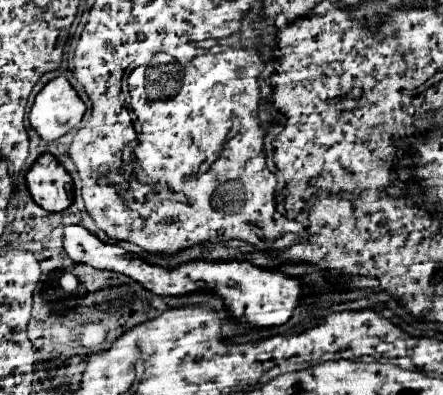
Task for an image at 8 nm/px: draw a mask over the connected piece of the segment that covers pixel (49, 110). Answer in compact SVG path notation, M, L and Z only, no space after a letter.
M64 76L50 80L36 96L30 110L30 124L46 142L70 132L84 116L86 104Z

